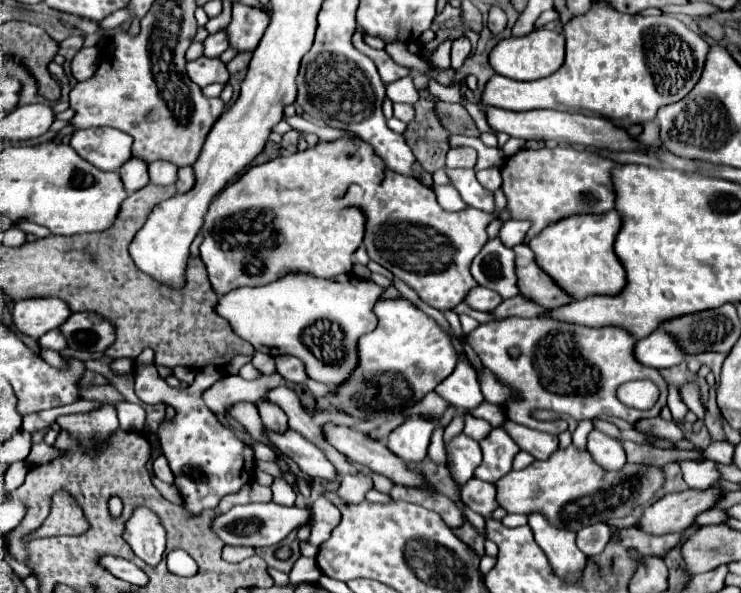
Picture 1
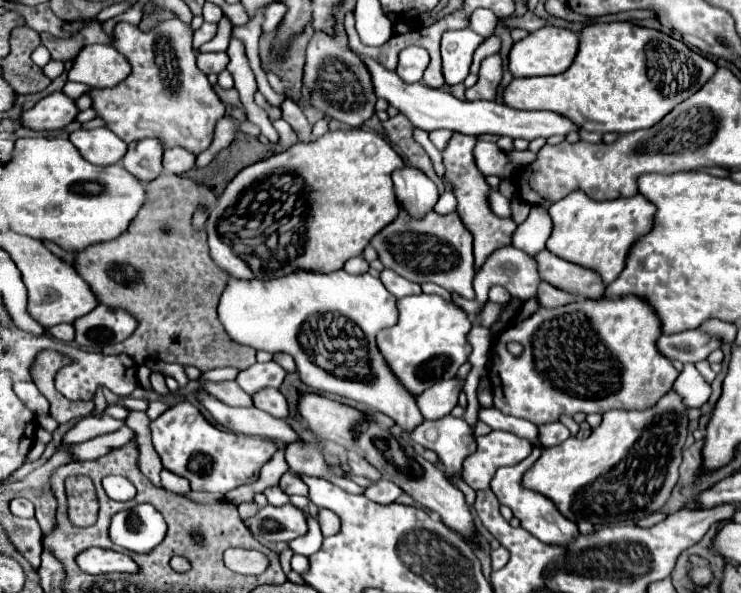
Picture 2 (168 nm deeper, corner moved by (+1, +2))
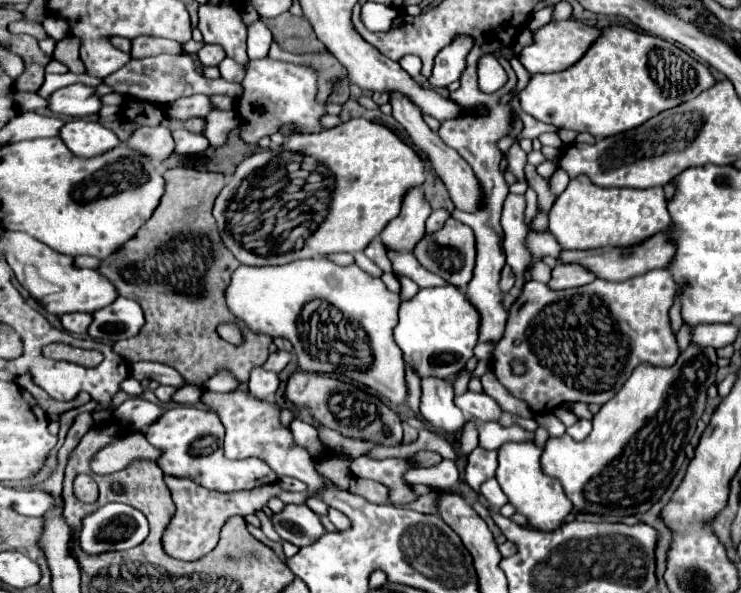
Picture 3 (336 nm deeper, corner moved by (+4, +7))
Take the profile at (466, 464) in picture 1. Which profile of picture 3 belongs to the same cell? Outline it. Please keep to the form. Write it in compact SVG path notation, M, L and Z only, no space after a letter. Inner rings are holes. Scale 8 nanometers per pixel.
M424 378L422 380L422 404L420 404L422 418L426 420L432 430L440 434L454 434L458 432L466 418L460 408L454 404L454 390L448 380L440 378Z

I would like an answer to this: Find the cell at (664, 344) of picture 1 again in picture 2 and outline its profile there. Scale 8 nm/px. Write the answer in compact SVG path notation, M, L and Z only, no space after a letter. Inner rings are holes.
M699 329L659 337L659 351L665 353L671 361L679 359L681 363L703 361L709 357L709 353L719 349L719 345L721 345L719 337Z

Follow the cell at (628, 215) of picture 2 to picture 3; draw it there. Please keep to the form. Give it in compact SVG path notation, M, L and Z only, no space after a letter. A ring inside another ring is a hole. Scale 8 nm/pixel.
M588 176L572 178L568 188L556 198L550 208L550 234L566 250L588 248L628 248L630 244L642 244L646 238L658 234L670 224L666 210L664 188L600 188L588 180Z

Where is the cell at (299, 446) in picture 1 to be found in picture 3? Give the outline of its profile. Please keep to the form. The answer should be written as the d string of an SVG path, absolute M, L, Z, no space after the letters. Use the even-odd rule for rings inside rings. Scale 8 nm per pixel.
M136 362L136 364L130 364L130 376L136 378L136 380L144 380L144 378L158 380L160 384L168 384L168 386L174 386L174 388L186 386L184 378L174 368L168 368L168 366L158 364L158 362Z

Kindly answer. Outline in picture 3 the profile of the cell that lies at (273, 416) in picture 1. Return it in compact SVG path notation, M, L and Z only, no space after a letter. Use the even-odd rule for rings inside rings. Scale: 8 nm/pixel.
M260 366L252 370L252 374L250 374L252 396L256 396L258 400L266 400L266 398L274 396L276 388L278 388L278 376L274 372L266 372Z

